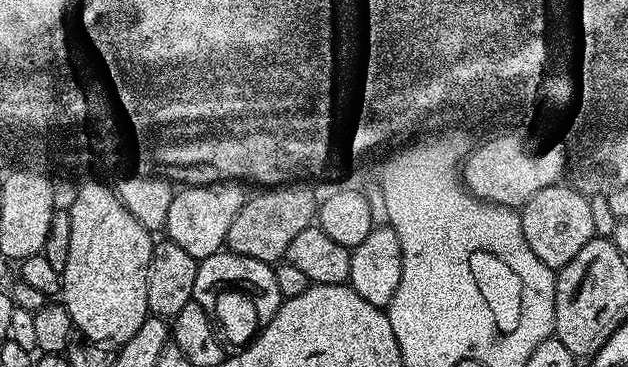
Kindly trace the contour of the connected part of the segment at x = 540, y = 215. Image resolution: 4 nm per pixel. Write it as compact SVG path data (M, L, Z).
M567 183L551 184L534 198L530 198L522 206L520 212L520 221L522 222L522 234L526 234L526 242L530 242L530 250L546 262L554 270L559 270L586 246L596 236L593 215L590 214L590 200L584 193L579 192L575 186L569 186Z

